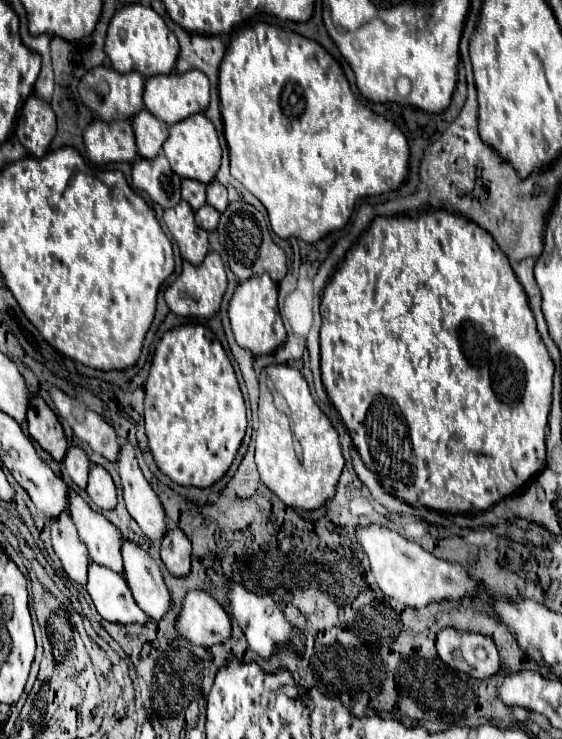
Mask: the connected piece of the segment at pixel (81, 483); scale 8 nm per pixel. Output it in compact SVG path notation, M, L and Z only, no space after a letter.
M71 446L71 448L67 450L67 456L65 456L63 464L65 464L71 480L73 480L81 490L85 490L85 486L87 486L87 476L89 476L89 468L91 468L91 462L87 460L85 452L83 452L81 448L77 448L77 446Z

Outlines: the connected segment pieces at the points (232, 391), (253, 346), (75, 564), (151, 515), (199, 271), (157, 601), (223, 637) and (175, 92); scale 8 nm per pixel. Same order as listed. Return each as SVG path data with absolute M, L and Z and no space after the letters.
M201 324L169 330L155 348L145 384L145 434L159 470L181 486L209 488L229 470L245 428L243 394L215 334Z
M267 274L249 278L237 286L229 302L229 320L231 320L235 342L255 356L273 354L287 340L287 332L277 306L277 284Z
M63 512L63 516L51 520L51 542L57 558L63 564L65 576L81 586L87 584L87 566L89 566L89 554L87 546L79 540L75 524L71 522L69 514Z
M125 444L119 454L119 476L123 484L123 498L125 506L131 514L131 518L139 524L143 534L151 542L159 542L165 532L167 532L167 522L165 522L165 510L145 480L137 460L135 460L135 450L131 444Z
M209 252L201 266L193 266L189 262L183 262L181 276L165 290L165 302L167 302L169 310L177 316L211 318L219 310L219 304L223 300L225 290L227 290L227 274L225 274L223 260L217 252Z
M133 542L123 544L123 562L123 576L139 608L155 622L163 620L163 616L171 610L171 594L163 582L157 562Z
M193 590L185 596L177 630L181 638L209 648L213 644L225 644L231 638L231 618L209 592Z
M189 70L185 74L171 72L167 76L151 76L145 80L145 108L155 114L155 118L167 122L169 126L195 114L205 112L209 106L209 80L201 70Z

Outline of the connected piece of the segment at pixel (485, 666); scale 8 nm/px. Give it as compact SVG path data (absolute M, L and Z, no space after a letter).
M445 628L437 636L439 658L475 680L487 680L501 672L501 660L491 638L475 632Z

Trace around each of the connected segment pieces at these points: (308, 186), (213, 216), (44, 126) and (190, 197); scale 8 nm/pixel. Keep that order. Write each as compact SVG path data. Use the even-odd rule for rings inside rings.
M257 22L257 24L243 26L243 28L235 30L235 34L231 36L227 54L223 58L223 66L219 70L219 96L221 96L221 116L223 116L223 124L227 128L225 138L227 138L227 146L229 146L229 158L231 158L231 176L235 180L239 180L255 198L261 200L261 204L267 210L269 224L277 236L291 234L295 238L305 240L307 244L315 244L321 238L325 238L329 232L341 230L347 224L347 220L355 208L355 202L359 198L379 196L379 194L397 190L409 178L409 146L407 146L407 140L405 140L403 132L399 130L399 126L389 122L387 118L375 114L371 108L367 108L365 104L361 104L355 98L341 66L315 40L309 40L301 34L287 30L287 28L269 26L265 22Z
M205 204L199 212L195 212L195 222L199 222L199 226L203 226L203 230L211 232L211 230L217 228L217 224L219 224L219 216L221 216L221 214L219 214L213 206Z
M29 96L15 128L15 134L25 150L35 158L41 158L55 136L55 128L55 112L51 106L37 96Z
M183 180L181 182L181 198L193 208L199 210L205 204L205 186L197 180Z

